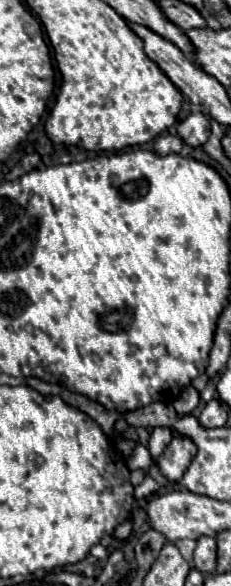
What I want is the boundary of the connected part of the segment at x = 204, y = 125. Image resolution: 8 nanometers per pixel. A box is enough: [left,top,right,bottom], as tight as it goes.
[177,113,211,147]

